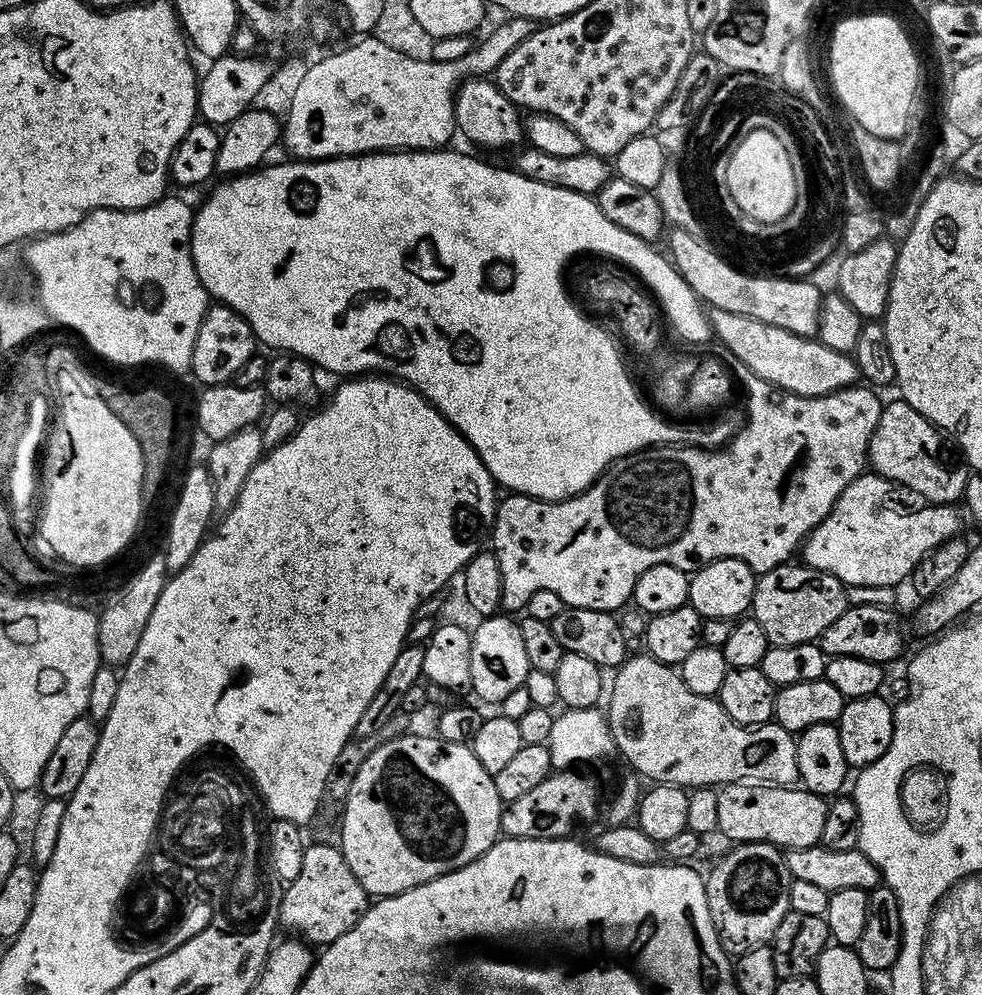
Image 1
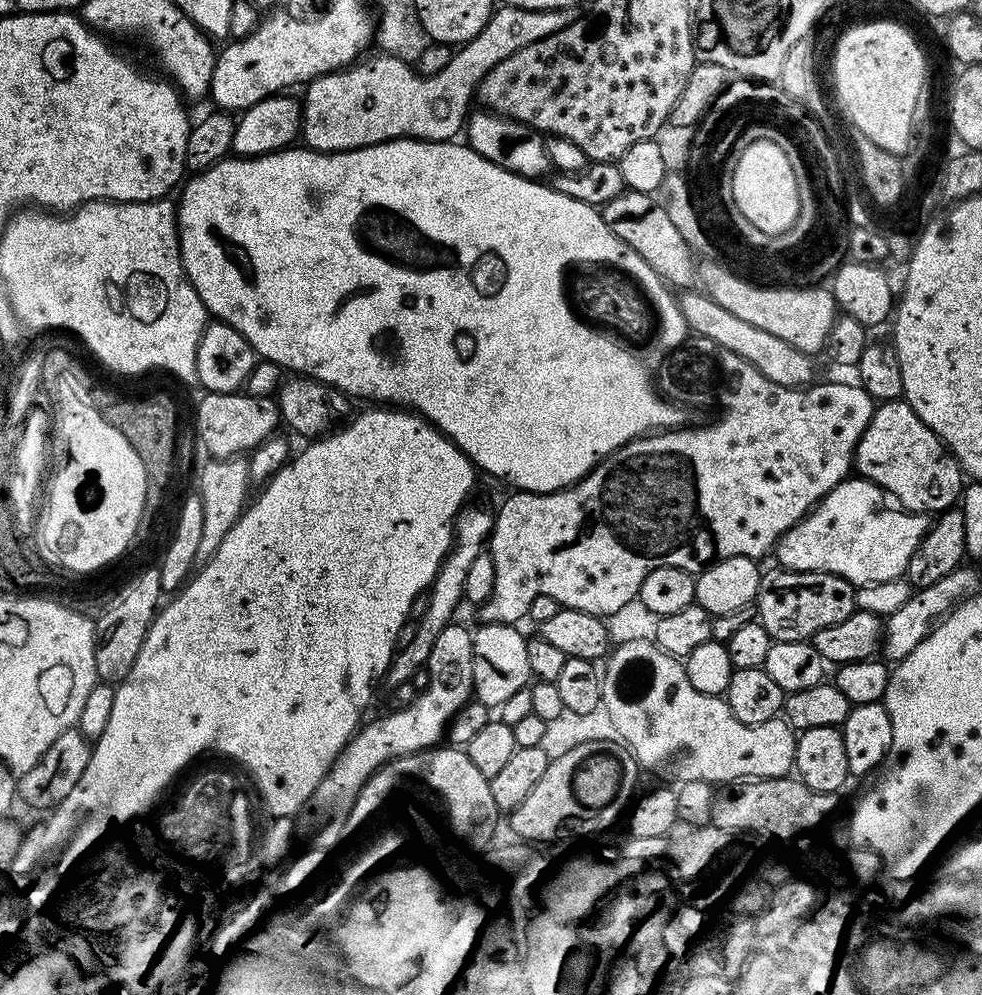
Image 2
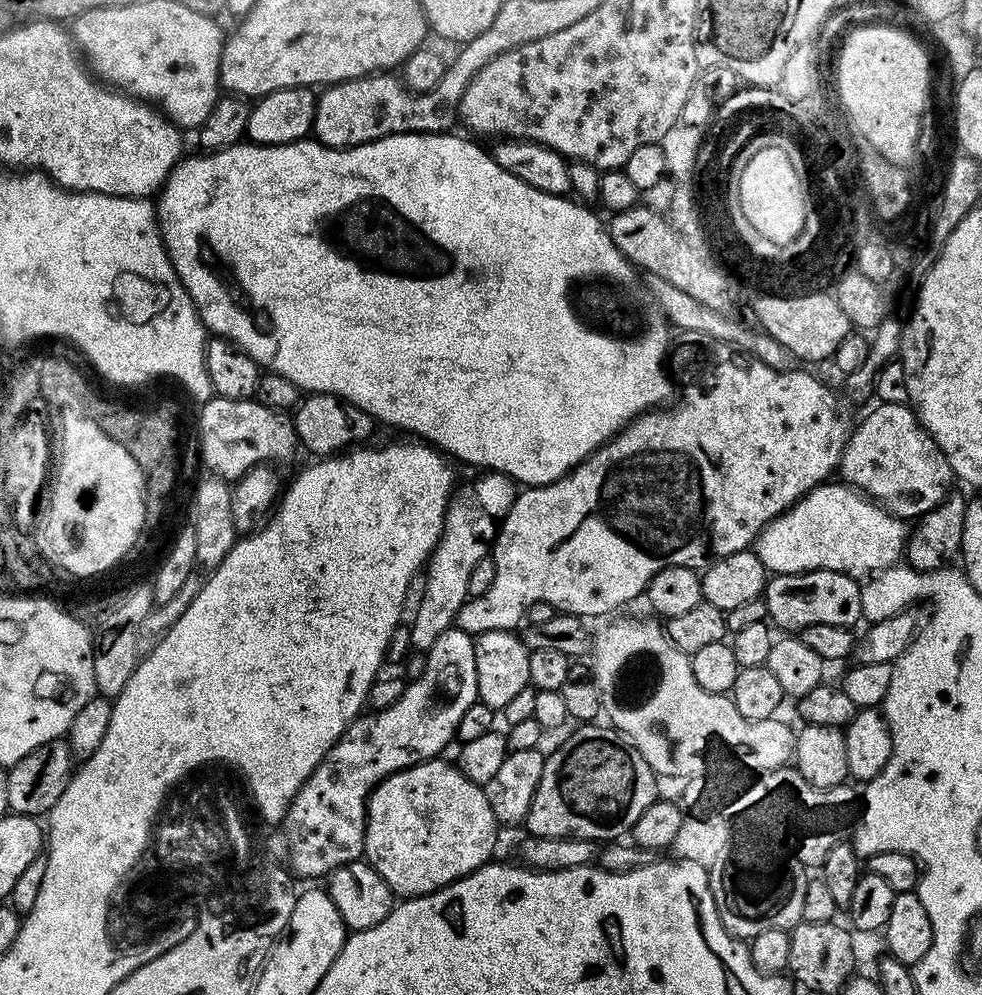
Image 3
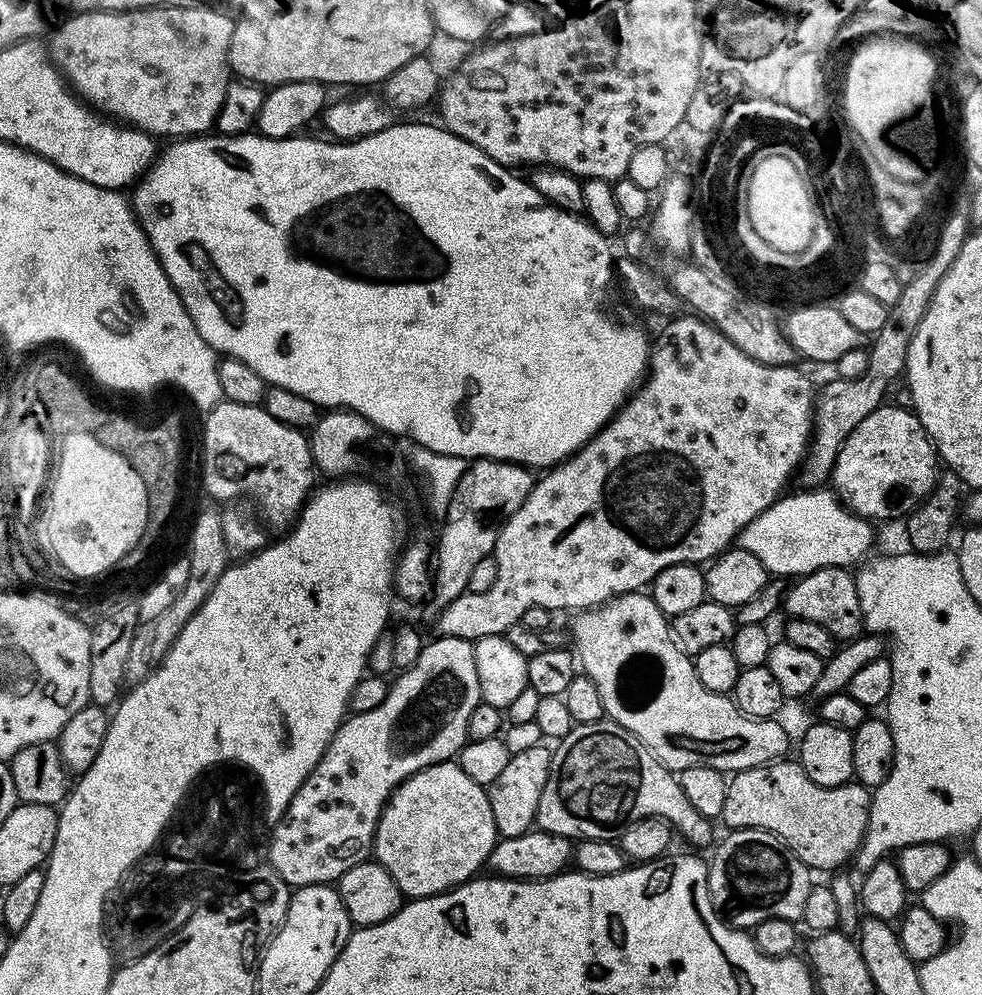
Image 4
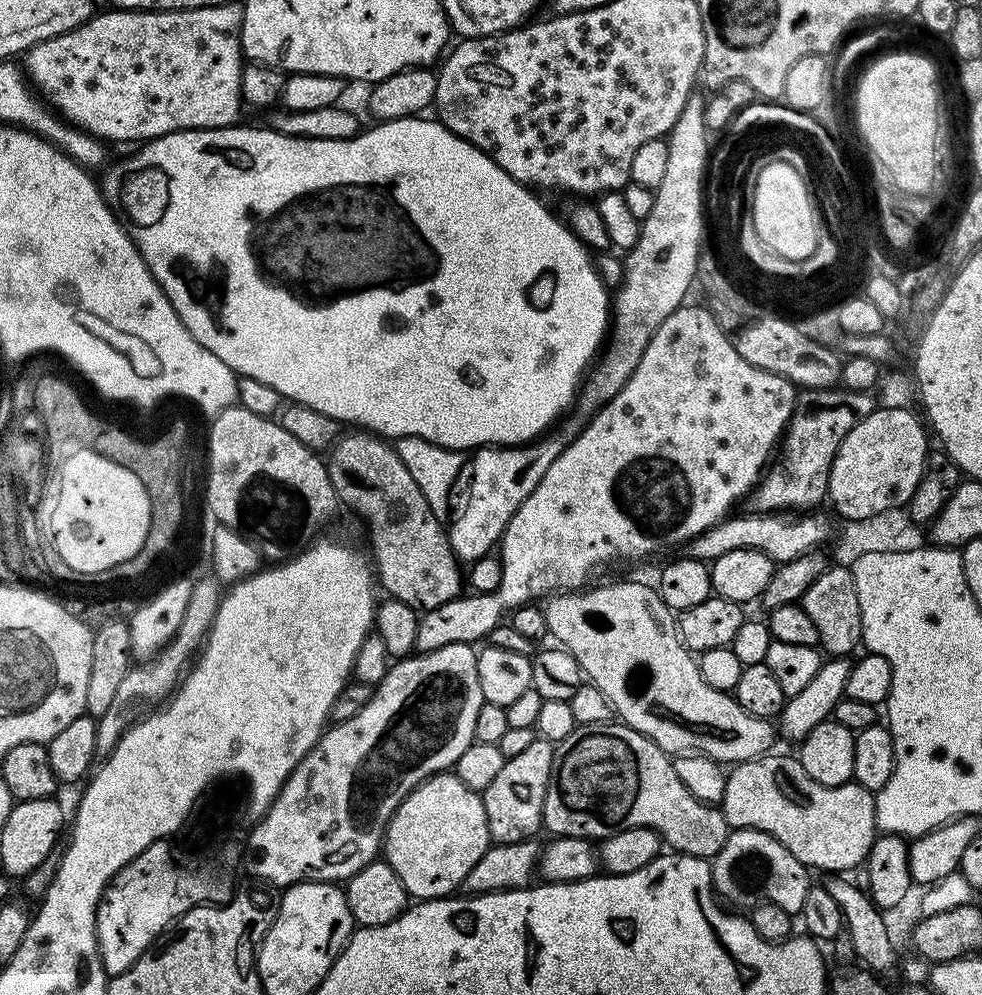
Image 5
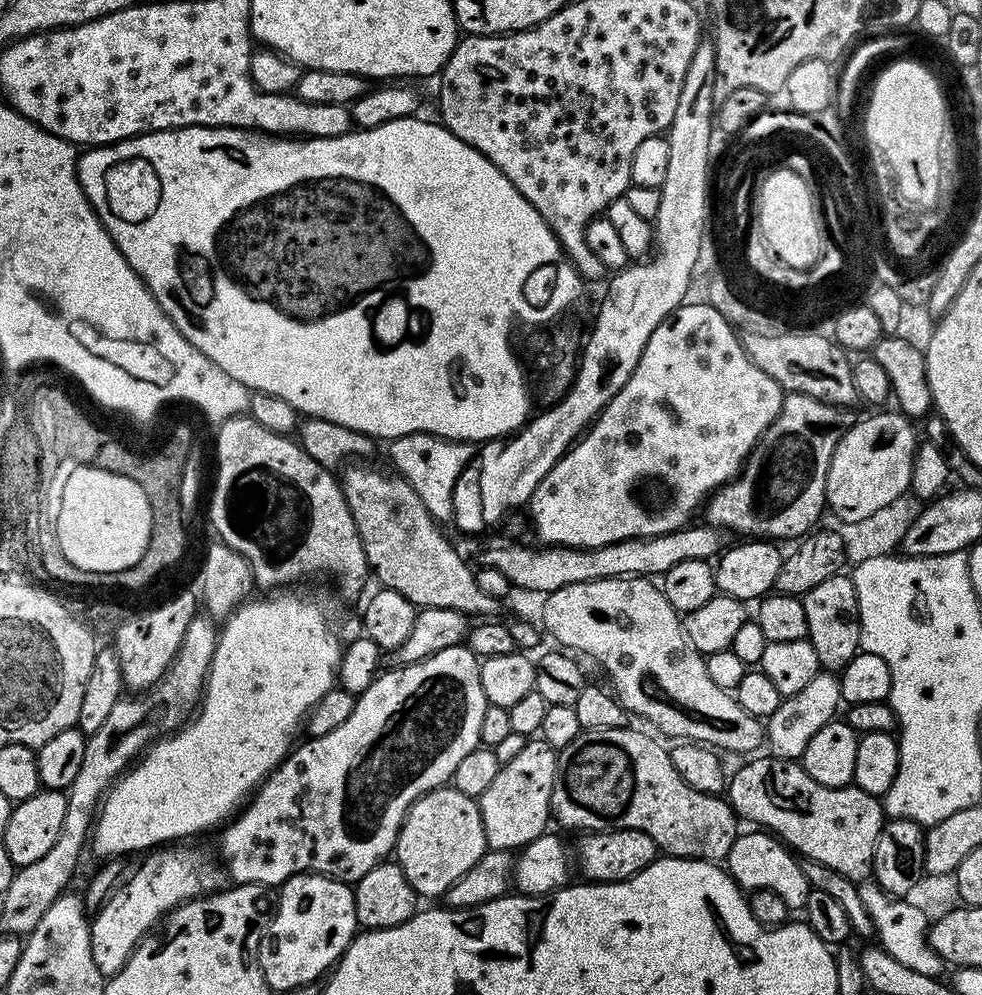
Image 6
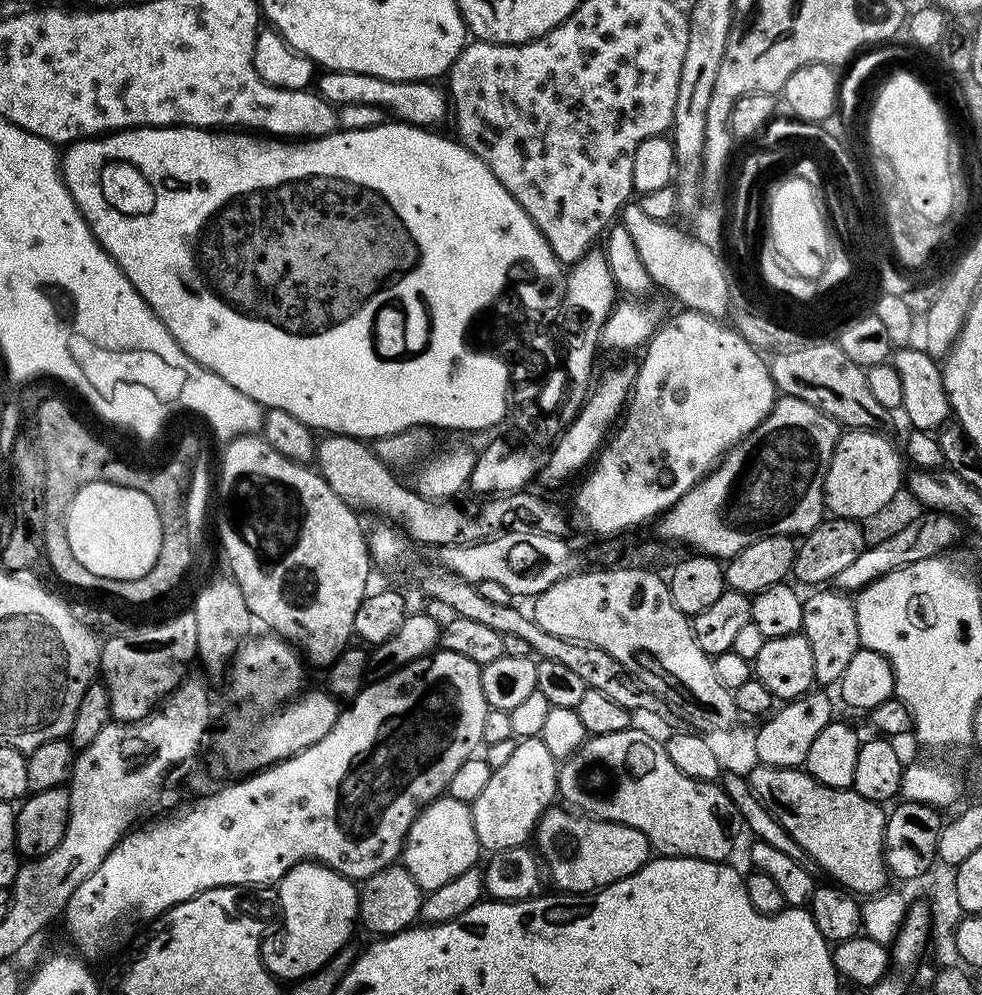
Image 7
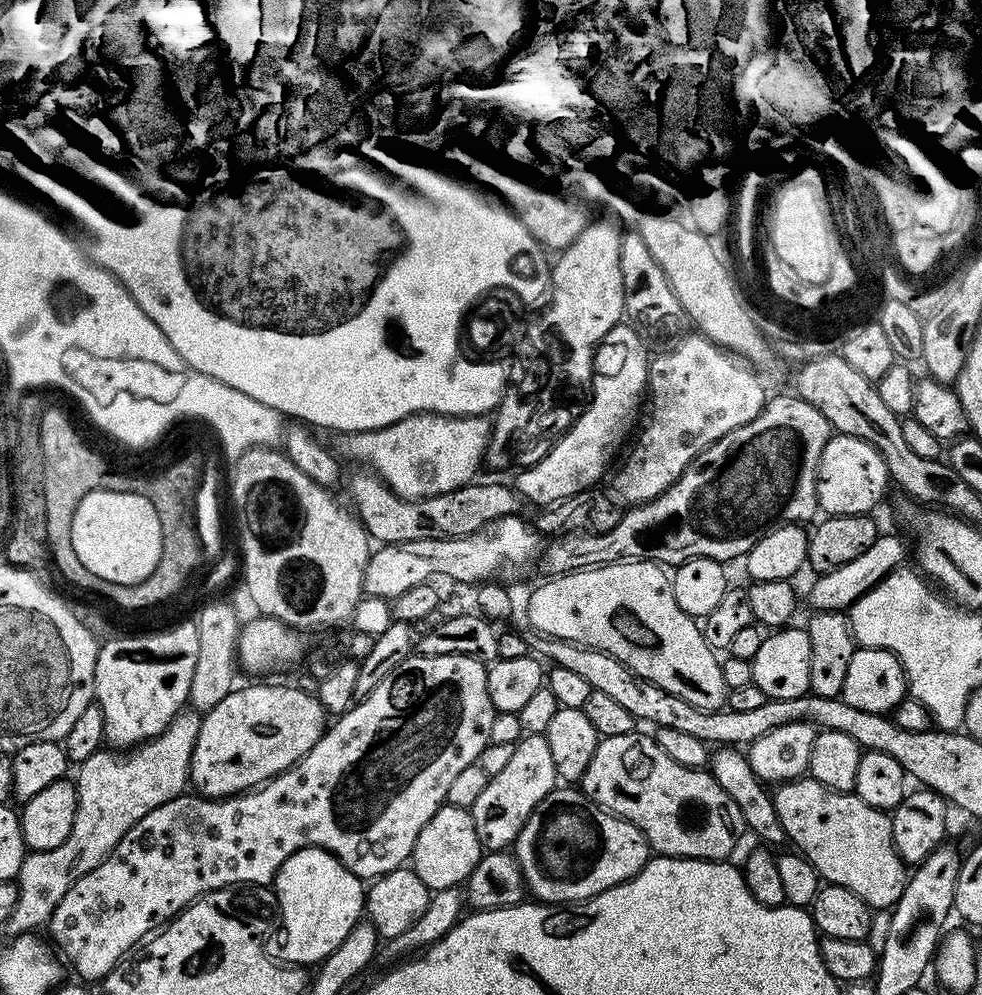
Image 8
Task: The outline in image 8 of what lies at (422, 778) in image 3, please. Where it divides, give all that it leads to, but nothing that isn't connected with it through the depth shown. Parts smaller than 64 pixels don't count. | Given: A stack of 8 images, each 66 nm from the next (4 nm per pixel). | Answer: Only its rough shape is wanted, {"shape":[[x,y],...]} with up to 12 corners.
{"shape":[[437,810],[410,857],[429,890],[467,881],[481,855],[471,811]]}

